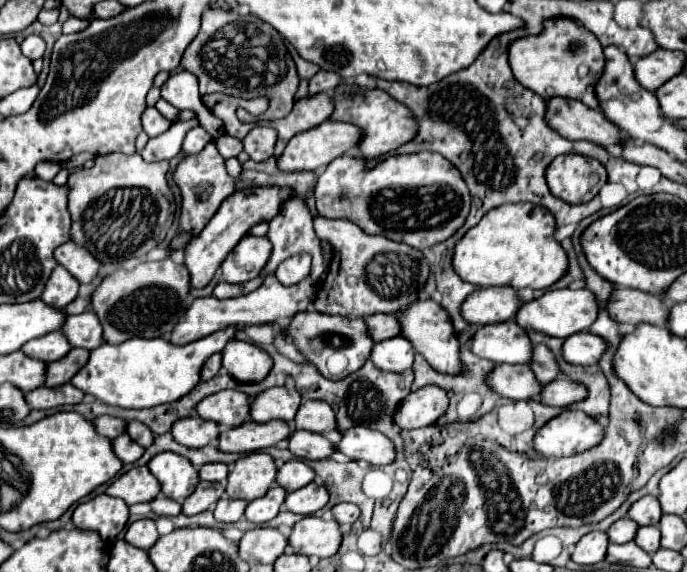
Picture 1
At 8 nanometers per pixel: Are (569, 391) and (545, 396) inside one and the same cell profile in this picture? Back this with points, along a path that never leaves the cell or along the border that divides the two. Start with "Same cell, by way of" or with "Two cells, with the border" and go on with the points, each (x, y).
Same cell, by way of (556, 388)

